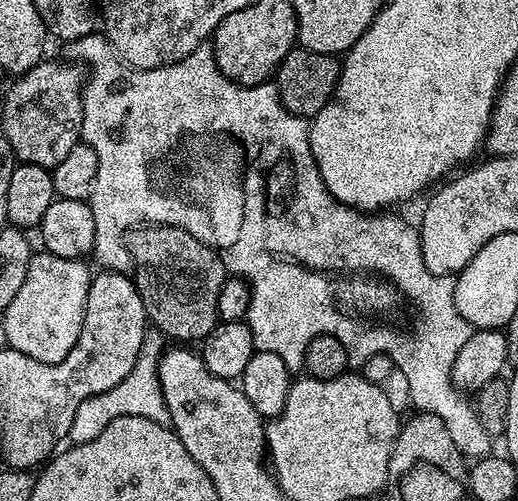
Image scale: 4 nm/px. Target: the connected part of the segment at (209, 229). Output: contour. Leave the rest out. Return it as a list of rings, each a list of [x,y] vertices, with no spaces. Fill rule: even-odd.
[[[95,33],[85,35],[73,40],[69,44],[65,58],[78,65],[85,65],[88,68],[88,78],[85,80],[82,89],[82,104],[84,105],[84,117],[82,118],[82,138],[81,142],[87,143],[92,149],[96,149],[98,158],[98,186],[96,188],[96,241],[92,252],[92,259],[95,259],[102,269],[114,269],[118,264],[118,251],[123,250],[124,236],[131,227],[142,224],[153,225],[156,223],[166,223],[169,227],[183,227],[192,237],[196,237],[201,243],[207,243],[213,251],[218,252],[220,261],[231,276],[241,277],[249,282],[250,285],[250,314],[248,322],[252,329],[252,337],[257,350],[276,353],[284,361],[284,365],[291,373],[298,373],[303,370],[306,362],[306,350],[314,339],[314,283],[322,283],[326,287],[326,275],[334,275],[334,267],[342,267],[342,275],[346,279],[338,279],[338,283],[350,283],[350,267],[366,267],[366,255],[378,255],[374,263],[382,267],[382,271],[390,271],[391,282],[397,287],[403,296],[410,291],[420,289],[420,279],[426,291],[434,285],[430,277],[437,277],[425,267],[422,275],[413,274],[414,270],[414,251],[420,249],[419,228],[410,223],[405,223],[398,213],[367,213],[358,211],[354,207],[344,205],[328,193],[324,181],[318,172],[318,166],[314,160],[314,154],[310,148],[310,123],[301,115],[294,115],[278,100],[278,89],[273,82],[267,81],[258,83],[255,87],[243,87],[241,83],[234,82],[218,68],[218,63],[214,60],[213,42],[201,43],[188,57],[184,57],[175,63],[169,63],[156,69],[144,69],[139,71],[133,67],[126,66],[117,55],[114,54],[114,46],[105,34]]]

